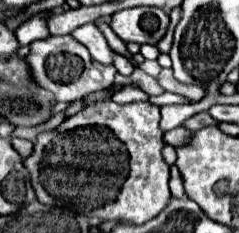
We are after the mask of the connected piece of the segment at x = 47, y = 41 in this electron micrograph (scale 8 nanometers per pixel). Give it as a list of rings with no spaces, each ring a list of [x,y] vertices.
[[[49,36],[31,42],[31,50],[25,56],[25,62],[29,64],[31,80],[39,88],[49,90],[55,102],[73,102],[97,90],[105,90],[113,86],[113,78],[117,74],[115,66],[97,64],[97,60],[89,56],[89,50],[83,44],[77,44],[73,36]]]

